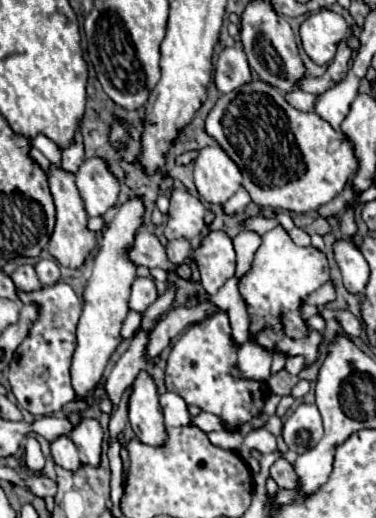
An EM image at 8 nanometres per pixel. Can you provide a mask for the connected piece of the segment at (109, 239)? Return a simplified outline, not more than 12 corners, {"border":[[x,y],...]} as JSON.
{"border":[[142,197],[102,231],[70,367],[76,401],[122,341]]}

